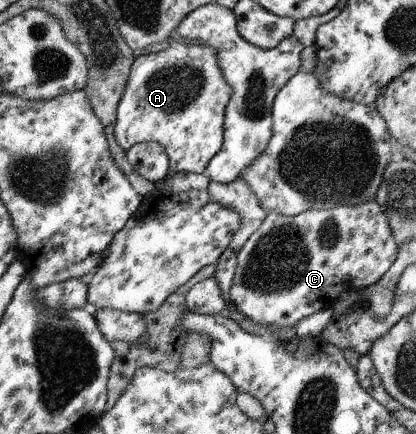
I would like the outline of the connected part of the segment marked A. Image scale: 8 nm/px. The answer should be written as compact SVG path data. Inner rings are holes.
M204 44L193 46L194 56L176 58L176 52L166 50L136 57L115 124L116 138L125 147L146 141L163 145L170 157L170 177L176 172L206 174L208 164L223 147L226 108L234 94L223 76L219 50Z

